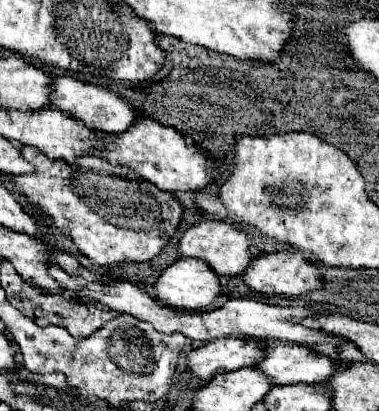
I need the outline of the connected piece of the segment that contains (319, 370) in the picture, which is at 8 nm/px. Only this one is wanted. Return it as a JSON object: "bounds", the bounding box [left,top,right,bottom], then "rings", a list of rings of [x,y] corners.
{"bounds":[256,344,338,384],"rings":[[[274,344],[264,362],[256,368],[268,374],[274,384],[318,384],[326,382],[334,376],[338,362],[330,360],[328,356],[312,350],[310,346],[302,344]]]}

